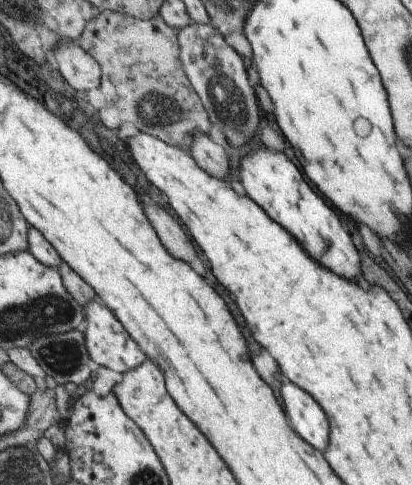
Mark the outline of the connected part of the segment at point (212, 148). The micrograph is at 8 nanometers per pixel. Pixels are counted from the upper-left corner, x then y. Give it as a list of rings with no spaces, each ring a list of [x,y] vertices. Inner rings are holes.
[[[196,132],[192,138],[191,155],[194,160],[214,178],[225,180],[228,176],[230,166],[228,166],[229,158],[224,150],[224,146],[216,144],[214,140],[210,140],[204,132]]]

